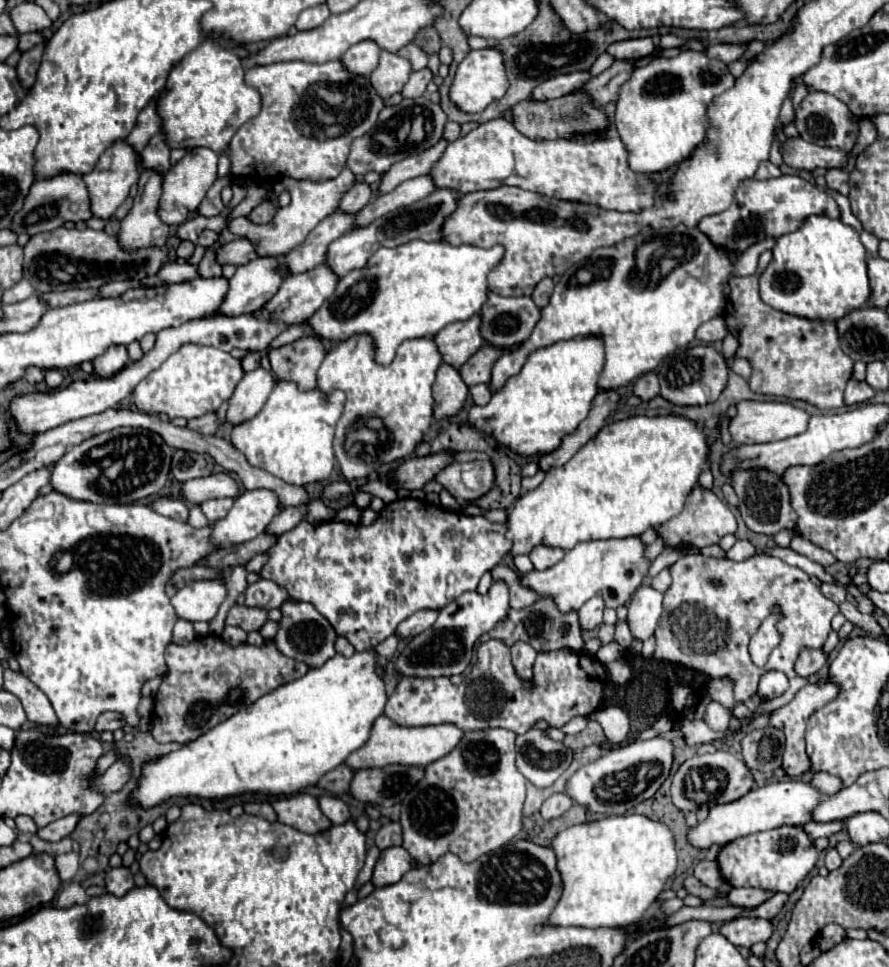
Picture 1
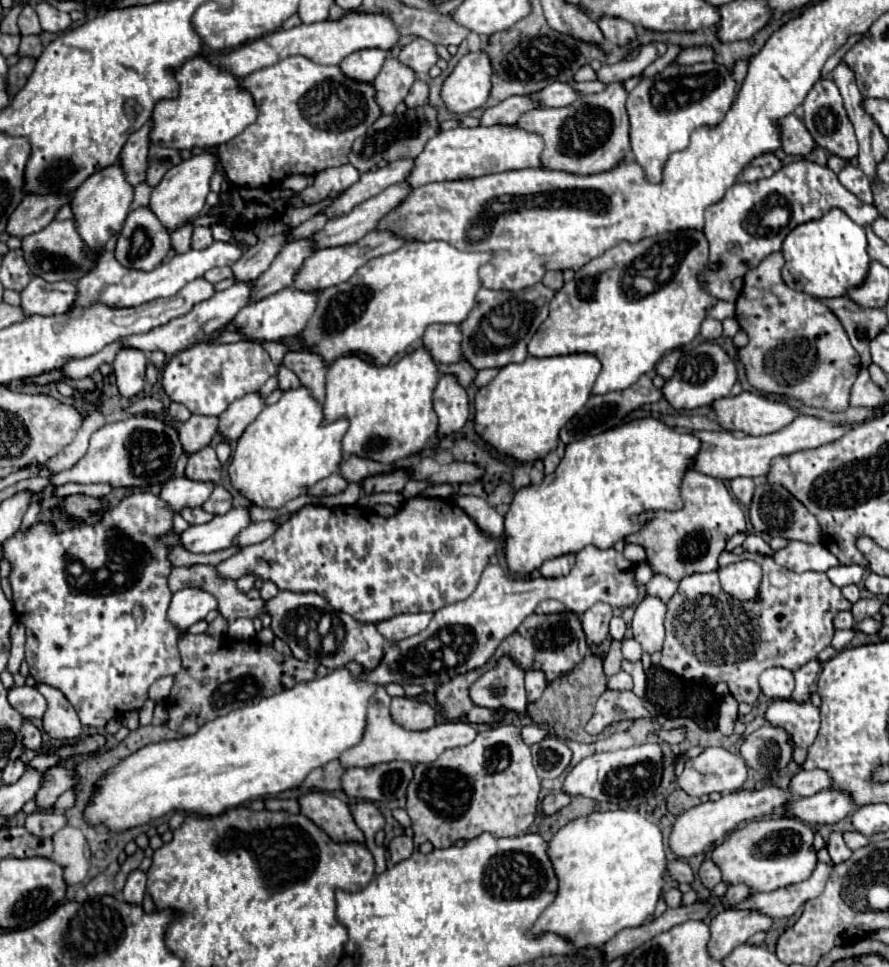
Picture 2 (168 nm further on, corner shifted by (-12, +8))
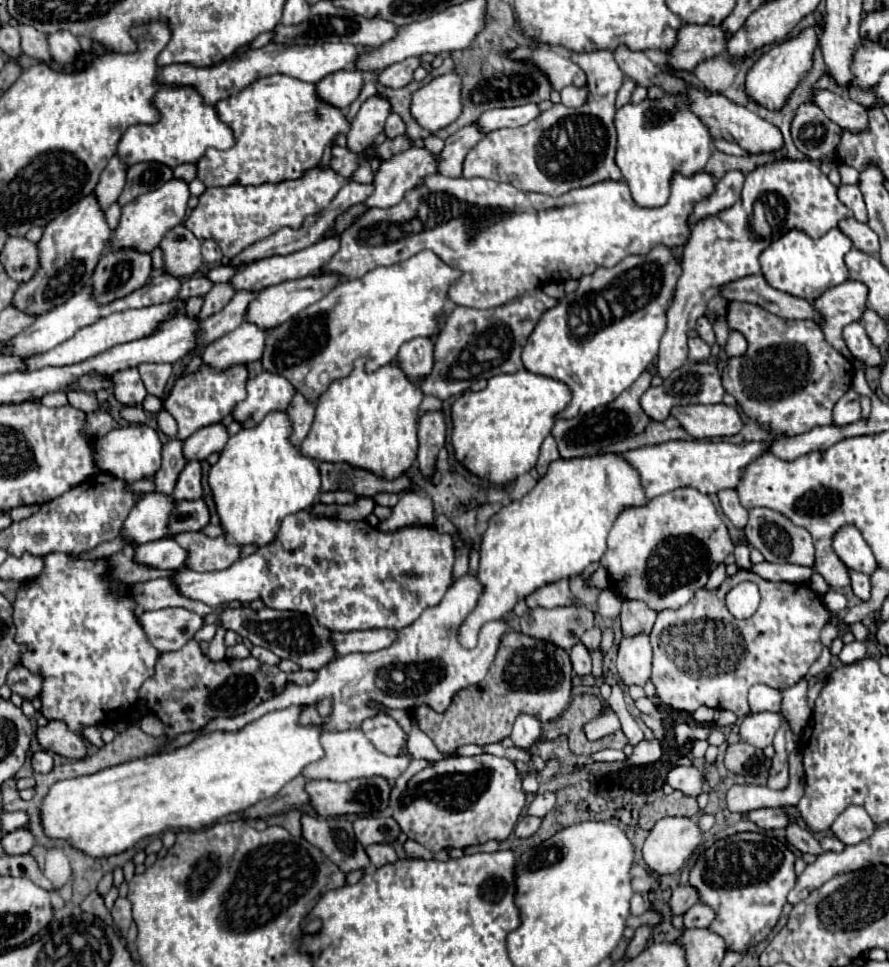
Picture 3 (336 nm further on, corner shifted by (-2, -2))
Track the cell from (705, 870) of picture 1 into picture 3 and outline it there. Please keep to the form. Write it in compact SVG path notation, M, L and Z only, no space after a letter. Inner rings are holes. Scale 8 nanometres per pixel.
M679 886L673 890L673 894L669 898L669 908L671 908L671 914L677 916L677 914L685 914L697 902L699 902L699 896L697 896L695 888Z

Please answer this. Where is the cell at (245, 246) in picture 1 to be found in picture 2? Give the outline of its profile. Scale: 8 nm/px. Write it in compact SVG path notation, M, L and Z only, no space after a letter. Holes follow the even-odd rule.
M115 233L107 244L105 244L105 256L97 260L97 268L89 272L89 276L83 276L77 282L77 288L81 288L81 300L73 306L85 306L85 304L109 304L111 308L127 308L127 306L139 306L143 302L175 296L185 284L193 282L195 278L201 278L207 270L215 266L233 266L243 256L243 246L239 242L213 242L205 250L189 250L185 254L177 254L171 260L161 262L157 268L145 272L135 268L125 268L115 260L114 249L119 233Z

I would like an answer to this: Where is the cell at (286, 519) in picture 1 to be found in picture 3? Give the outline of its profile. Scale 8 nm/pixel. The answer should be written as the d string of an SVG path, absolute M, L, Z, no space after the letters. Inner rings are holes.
M201 532L177 534L175 540L187 550L185 566L195 572L219 572L239 558L239 546L227 546L223 536L209 538Z

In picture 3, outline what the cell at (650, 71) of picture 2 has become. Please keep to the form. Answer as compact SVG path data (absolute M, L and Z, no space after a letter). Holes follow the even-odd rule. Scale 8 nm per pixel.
M625 80L623 82L623 86L619 88L619 92L617 92L617 102L615 102L615 108L621 108L621 106L625 106L629 100L631 100L631 94L633 94L633 90L635 90L635 82L631 82L631 80Z

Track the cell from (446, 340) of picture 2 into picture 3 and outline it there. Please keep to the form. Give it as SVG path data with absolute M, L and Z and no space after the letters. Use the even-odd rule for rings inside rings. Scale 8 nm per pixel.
M413 338L405 342L395 356L395 364L405 372L411 382L417 382L421 376L427 376L433 366L433 340Z

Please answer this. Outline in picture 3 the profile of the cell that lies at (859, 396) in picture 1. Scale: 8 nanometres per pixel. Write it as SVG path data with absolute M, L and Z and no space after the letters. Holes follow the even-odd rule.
M851 388L833 408L833 424L835 426L847 426L851 422L857 422L861 418L859 414L859 394Z

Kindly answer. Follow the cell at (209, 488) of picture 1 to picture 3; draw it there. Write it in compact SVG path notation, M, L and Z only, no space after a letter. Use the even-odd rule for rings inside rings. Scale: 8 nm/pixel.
M145 494L123 522L121 536L129 544L145 544L167 536L167 522L175 500L165 494Z

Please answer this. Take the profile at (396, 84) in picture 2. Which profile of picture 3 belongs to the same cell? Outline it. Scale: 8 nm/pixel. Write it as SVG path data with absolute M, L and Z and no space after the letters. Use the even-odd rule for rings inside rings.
M371 96L369 100L365 100L347 132L347 148L355 154L363 154L373 144L375 136L383 132L387 116L389 116L387 100L379 96Z

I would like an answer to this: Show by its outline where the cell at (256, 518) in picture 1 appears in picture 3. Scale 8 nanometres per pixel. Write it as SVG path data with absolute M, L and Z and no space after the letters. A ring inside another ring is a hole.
M161 538L155 542L135 546L135 554L133 554L135 564L157 570L177 570L183 566L185 558L187 552L173 538Z

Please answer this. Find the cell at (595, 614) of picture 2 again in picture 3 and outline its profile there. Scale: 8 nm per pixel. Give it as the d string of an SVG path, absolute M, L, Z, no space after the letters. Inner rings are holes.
M583 644L575 646L569 656L571 656L573 672L577 676L589 676L591 674L591 656L589 656L589 652L587 652L587 648Z

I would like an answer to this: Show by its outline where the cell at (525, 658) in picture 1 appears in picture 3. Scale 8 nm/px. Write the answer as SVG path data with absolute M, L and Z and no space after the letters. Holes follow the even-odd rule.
M521 714L513 726L511 732L511 740L515 744L515 748L519 750L531 750L535 744L539 744L543 734L541 722L537 718L531 718L527 714Z

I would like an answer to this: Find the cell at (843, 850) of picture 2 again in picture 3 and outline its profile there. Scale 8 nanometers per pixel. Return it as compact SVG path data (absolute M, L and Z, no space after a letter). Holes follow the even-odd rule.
M789 824L789 826L785 828L785 838L787 838L787 842L793 844L799 852L807 852L807 854L815 854L815 856L823 852L823 848L819 846L817 838L815 838L809 830L805 830L805 828L797 826L797 824Z

